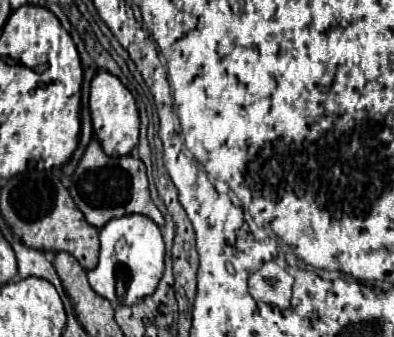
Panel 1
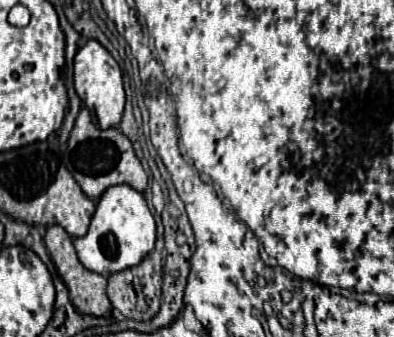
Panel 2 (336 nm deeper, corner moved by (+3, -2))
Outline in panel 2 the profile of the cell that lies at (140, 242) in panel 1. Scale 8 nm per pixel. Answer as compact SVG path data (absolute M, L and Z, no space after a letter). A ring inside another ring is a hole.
M116 184L100 196L88 232L76 238L74 246L80 262L88 270L108 276L112 272L120 272L140 264L142 258L146 258L148 252L154 248L154 240L156 224L142 192L134 190L128 184Z

